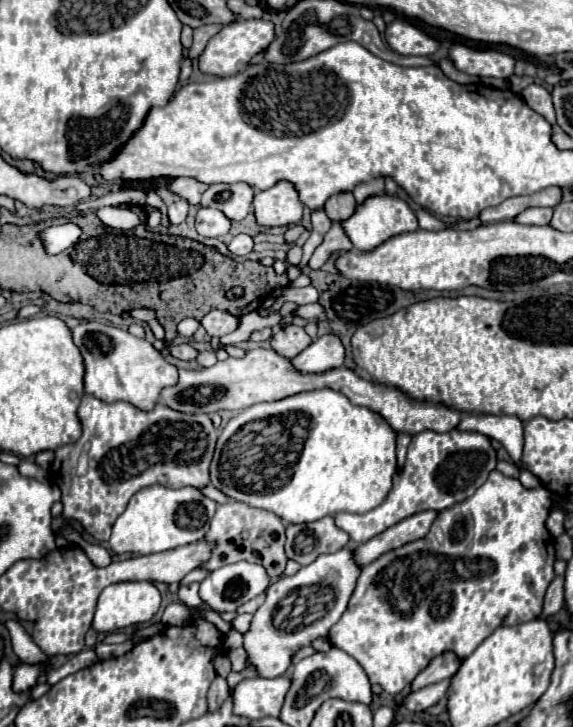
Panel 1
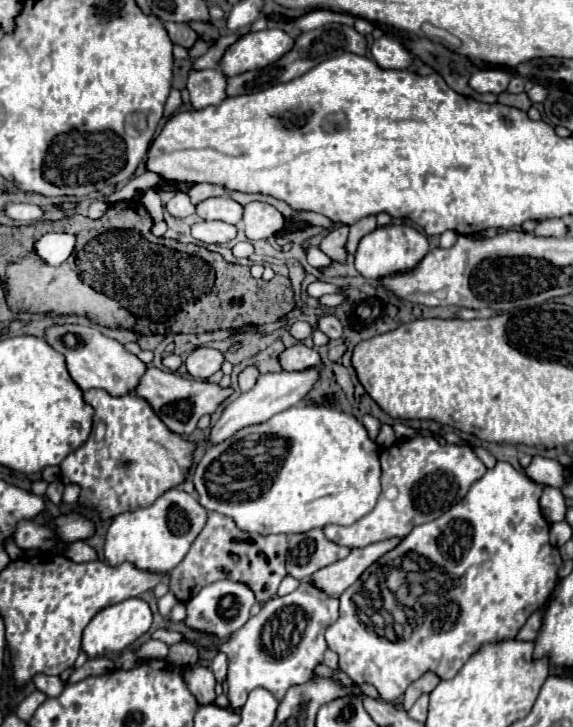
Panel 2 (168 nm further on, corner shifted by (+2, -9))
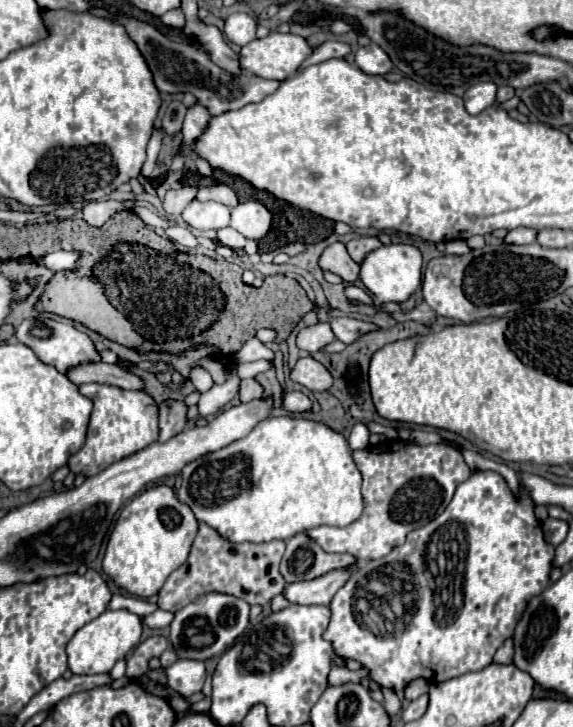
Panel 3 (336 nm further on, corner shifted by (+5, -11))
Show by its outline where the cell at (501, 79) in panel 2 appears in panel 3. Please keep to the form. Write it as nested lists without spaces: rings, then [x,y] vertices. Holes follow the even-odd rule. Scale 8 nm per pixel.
[[[478,82],[464,92],[464,106],[466,106],[468,114],[480,114],[494,102],[496,102],[496,84],[494,82]]]

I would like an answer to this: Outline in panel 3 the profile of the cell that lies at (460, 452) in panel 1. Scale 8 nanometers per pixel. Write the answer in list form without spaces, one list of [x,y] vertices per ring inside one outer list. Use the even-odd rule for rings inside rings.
[[[402,440],[354,450],[352,456],[362,474],[362,516],[344,528],[312,528],[308,536],[326,552],[348,552],[358,560],[378,560],[392,548],[402,546],[408,532],[422,528],[444,512],[456,486],[472,474],[462,454],[444,444],[418,446]]]

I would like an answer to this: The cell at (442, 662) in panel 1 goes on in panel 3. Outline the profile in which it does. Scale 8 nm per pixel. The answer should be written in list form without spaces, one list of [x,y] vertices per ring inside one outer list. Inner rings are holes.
[[[422,678],[412,680],[412,682],[406,686],[406,700],[416,700],[418,696],[426,694],[428,688],[430,688],[430,684],[428,684],[426,680],[422,680]]]

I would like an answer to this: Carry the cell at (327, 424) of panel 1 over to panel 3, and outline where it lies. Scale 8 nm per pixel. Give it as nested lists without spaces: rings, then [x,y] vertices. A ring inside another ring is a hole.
[[[278,416],[278,418],[266,418],[266,420],[258,422],[248,436],[244,436],[244,438],[228,444],[226,448],[210,452],[206,456],[200,456],[198,460],[186,464],[182,468],[182,486],[180,486],[180,490],[176,490],[176,496],[178,496],[178,500],[182,500],[182,504],[190,506],[190,510],[194,512],[194,516],[196,516],[198,522],[206,522],[222,538],[226,538],[226,540],[230,540],[234,544],[240,544],[240,542],[288,540],[290,536],[294,536],[298,532],[306,532],[306,530],[322,526],[322,524],[328,524],[328,526],[348,526],[354,520],[358,520],[360,514],[362,514],[364,502],[362,502],[362,494],[360,494],[360,484],[362,484],[362,476],[360,476],[360,472],[358,472],[358,468],[356,468],[356,464],[352,460],[352,450],[348,448],[348,442],[346,442],[346,438],[342,434],[334,432],[332,428],[328,428],[324,424],[306,420],[302,416]]]

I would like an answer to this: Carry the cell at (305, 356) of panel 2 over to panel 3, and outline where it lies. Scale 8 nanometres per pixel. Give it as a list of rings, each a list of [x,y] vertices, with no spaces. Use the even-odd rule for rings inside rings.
[[[312,356],[308,358],[300,358],[292,370],[290,376],[294,382],[300,382],[302,386],[306,386],[312,392],[324,392],[332,386],[332,376],[330,372],[316,362]]]

